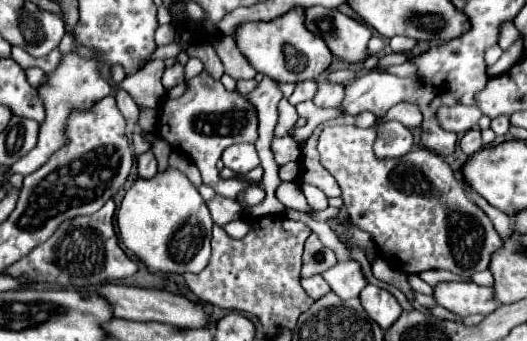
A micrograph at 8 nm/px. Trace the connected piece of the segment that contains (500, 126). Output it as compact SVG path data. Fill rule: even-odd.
M496 116L494 120L492 120L492 126L490 126L494 132L496 132L496 136L504 136L506 132L508 132L508 128L510 128L510 116Z

